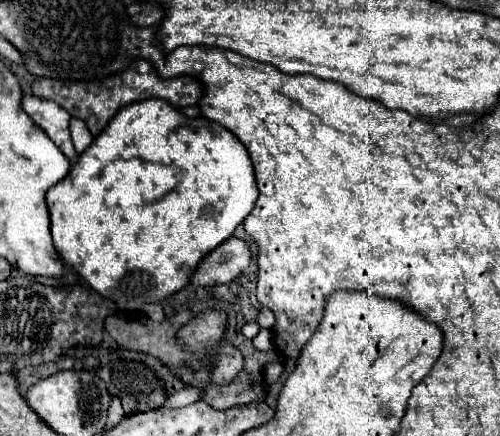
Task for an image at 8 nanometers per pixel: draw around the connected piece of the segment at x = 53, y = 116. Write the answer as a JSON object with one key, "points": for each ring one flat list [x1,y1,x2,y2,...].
{"points":[[23,96,23,110,31,116,31,120,53,140,53,144,71,160,77,156,71,134,69,134,69,114,61,106,51,100,43,100,37,96]]}

